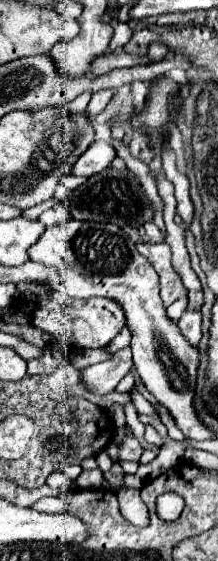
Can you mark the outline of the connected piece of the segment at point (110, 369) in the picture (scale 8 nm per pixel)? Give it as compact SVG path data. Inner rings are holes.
M123 348L115 352L111 360L87 366L79 370L83 384L95 394L95 396L105 396L115 390L119 380L133 368L131 362L131 348Z

